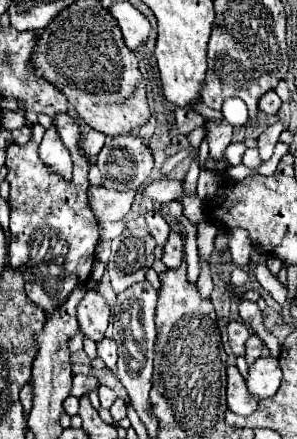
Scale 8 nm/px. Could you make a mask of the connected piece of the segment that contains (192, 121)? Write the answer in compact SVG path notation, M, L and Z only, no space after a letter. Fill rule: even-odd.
M178 108L176 110L176 126L178 126L180 134L184 134L184 136L188 136L194 128L202 128L204 122L206 120L198 112L194 112L190 108Z

